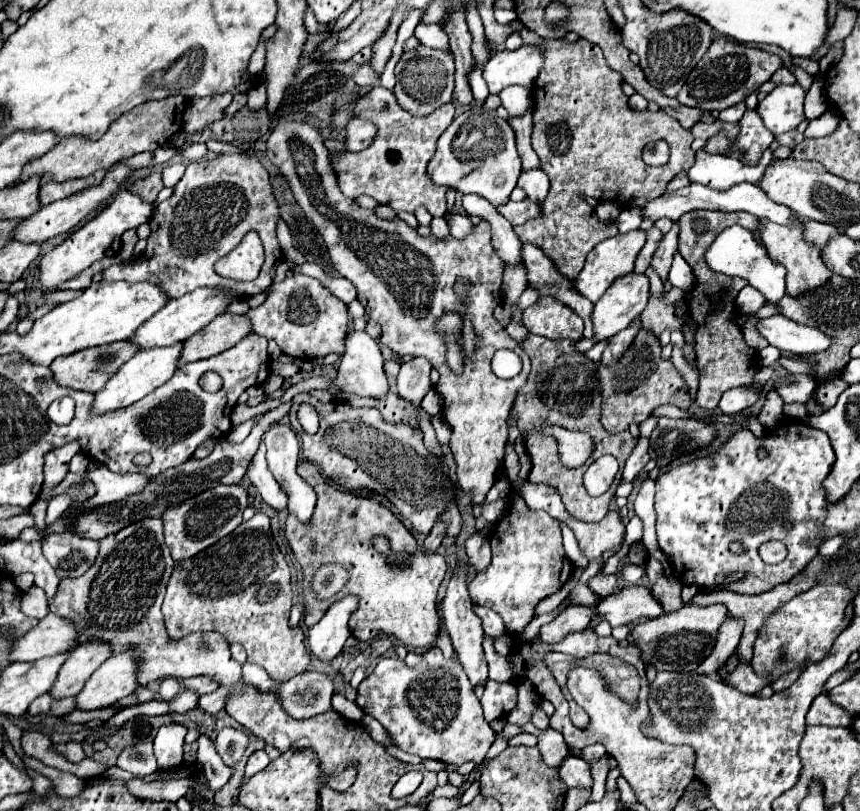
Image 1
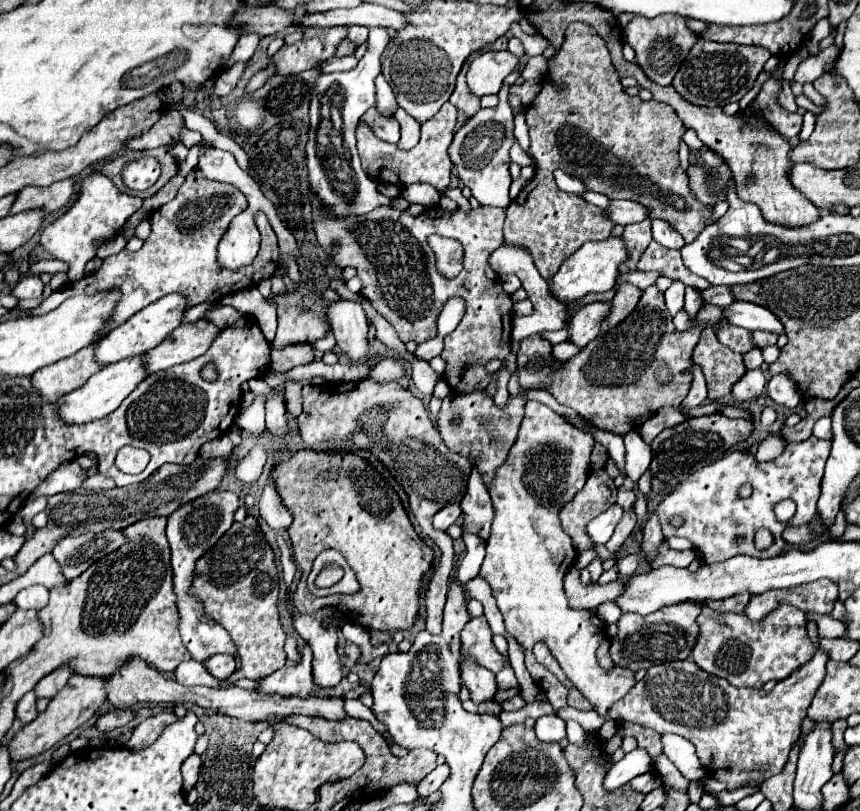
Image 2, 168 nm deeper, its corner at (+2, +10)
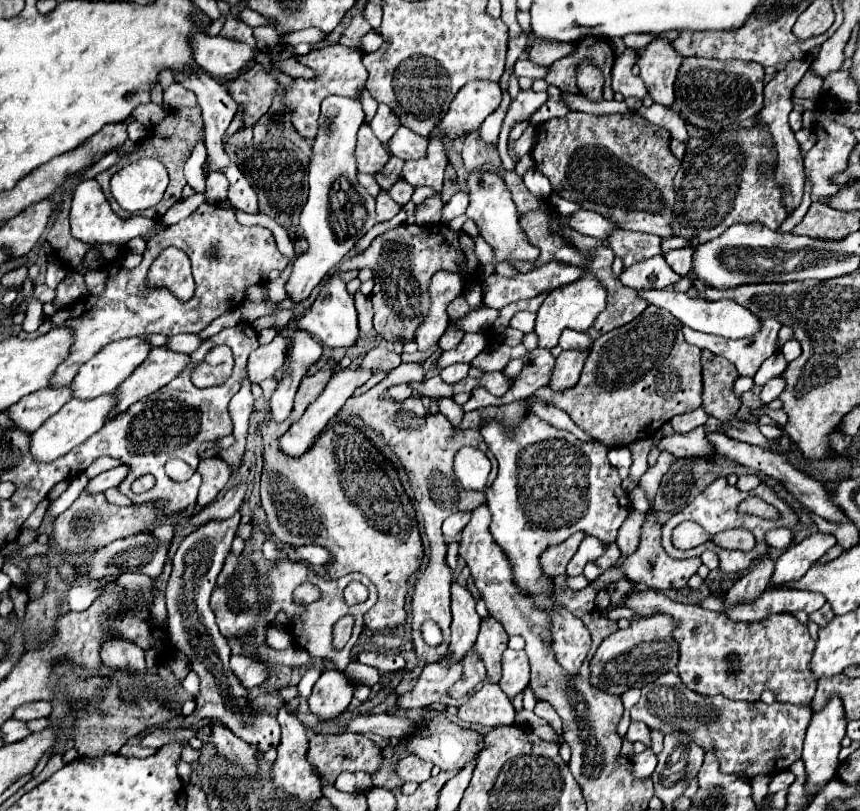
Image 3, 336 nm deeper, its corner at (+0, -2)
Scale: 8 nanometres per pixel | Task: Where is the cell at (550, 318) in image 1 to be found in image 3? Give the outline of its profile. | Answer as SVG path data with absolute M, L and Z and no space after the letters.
M518 311L518 313L510 319L510 327L520 329L522 333L530 333L530 331L534 329L534 319L536 319L536 313L530 313L530 311Z

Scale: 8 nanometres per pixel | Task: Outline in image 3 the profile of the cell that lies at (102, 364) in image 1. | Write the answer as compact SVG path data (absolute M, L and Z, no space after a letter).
M46 387L36 393L30 393L28 397L12 405L8 409L8 417L24 433L34 433L48 417L58 413L62 405L66 405L70 399L72 399L70 387L64 387L64 389Z

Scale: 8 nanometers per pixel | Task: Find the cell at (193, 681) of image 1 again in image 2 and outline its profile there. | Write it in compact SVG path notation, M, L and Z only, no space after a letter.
M214 655L204 661L204 667L210 675L218 679L228 679L236 671L236 659L232 655Z

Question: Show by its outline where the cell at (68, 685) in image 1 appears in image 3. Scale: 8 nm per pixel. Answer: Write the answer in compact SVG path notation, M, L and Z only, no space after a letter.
M36 701L36 703L26 703L26 705L20 705L16 709L16 713L12 713L12 719L18 719L18 721L30 721L30 719L40 719L40 717L48 717L52 711L50 703L48 701Z

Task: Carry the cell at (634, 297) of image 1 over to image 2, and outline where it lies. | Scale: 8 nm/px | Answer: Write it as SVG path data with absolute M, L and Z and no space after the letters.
M608 301L590 303L576 309L574 317L568 323L568 331L570 331L568 341L580 347L586 347L590 341L594 341L594 337L598 337L600 323L602 323L602 317L606 317L606 313L610 313Z

